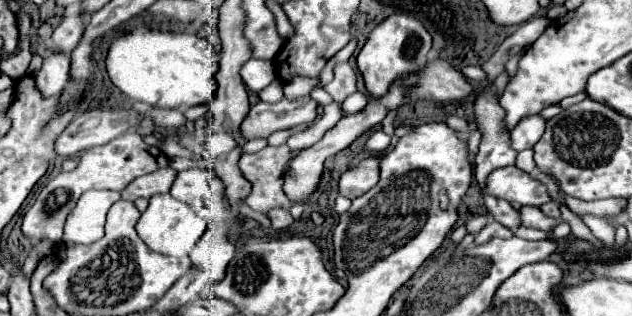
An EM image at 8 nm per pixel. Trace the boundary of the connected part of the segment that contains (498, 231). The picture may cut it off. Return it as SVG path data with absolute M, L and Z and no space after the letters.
M489 221L489 223L475 235L475 243L477 243L477 245L487 243L487 241L493 239L493 237L503 237L503 239L507 239L507 237L513 237L513 233L511 233L511 229L503 227L501 223L497 223L497 221Z

